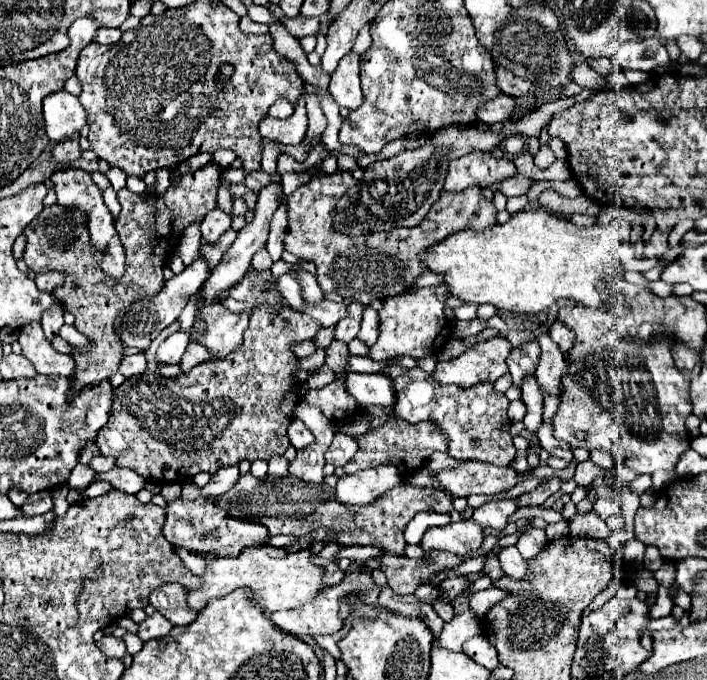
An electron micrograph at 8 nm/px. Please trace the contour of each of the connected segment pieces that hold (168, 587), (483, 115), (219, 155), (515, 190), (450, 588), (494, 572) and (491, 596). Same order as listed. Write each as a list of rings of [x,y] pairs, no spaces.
[[[164,583],[162,587],[150,593],[150,603],[166,615],[172,625],[188,625],[196,619],[198,613],[190,611],[186,603],[186,587],[180,583]]]
[[[500,93],[490,103],[484,103],[476,113],[478,113],[478,119],[488,123],[488,125],[504,123],[506,119],[510,119],[514,115],[514,99],[504,95],[504,93]]]
[[[220,149],[214,153],[214,161],[218,161],[218,165],[222,165],[222,167],[232,165],[234,159],[236,159],[236,153],[232,149]]]
[[[518,173],[518,175],[510,177],[510,179],[506,179],[504,183],[500,183],[500,191],[502,191],[506,197],[526,195],[532,183],[534,183],[532,179],[528,179],[528,177],[524,177],[524,175],[520,175],[520,173]]]
[[[480,571],[478,573],[468,574],[464,576],[460,576],[458,578],[447,579],[442,582],[440,585],[440,591],[442,591],[442,595],[444,595],[444,599],[448,599],[448,601],[452,601],[456,595],[458,595],[466,583],[474,583],[481,576],[485,575],[484,571]]]
[[[494,553],[488,557],[486,571],[488,571],[488,575],[490,575],[492,583],[498,583],[502,577],[506,577],[506,573],[502,571],[502,567],[500,567],[500,563],[498,563],[498,559],[496,559],[496,555],[494,555]]]
[[[490,587],[490,589],[484,589],[484,591],[476,591],[470,595],[470,607],[472,611],[482,617],[494,603],[502,601],[504,597],[508,595],[506,589],[498,589],[498,587]]]

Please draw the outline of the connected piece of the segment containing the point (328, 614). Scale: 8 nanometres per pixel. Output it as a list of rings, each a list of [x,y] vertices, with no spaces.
[[[354,575],[350,581],[322,589],[314,603],[308,603],[294,611],[276,611],[270,615],[270,619],[276,627],[294,637],[338,633],[342,629],[342,619],[338,615],[340,599],[350,591],[354,591]]]

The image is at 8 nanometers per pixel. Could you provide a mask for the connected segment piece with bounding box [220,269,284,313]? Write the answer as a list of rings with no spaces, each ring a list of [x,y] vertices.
[[[250,269],[248,275],[232,287],[228,293],[220,297],[222,305],[226,305],[230,311],[252,311],[258,305],[284,305],[282,297],[274,289],[274,277],[268,271],[256,271]]]

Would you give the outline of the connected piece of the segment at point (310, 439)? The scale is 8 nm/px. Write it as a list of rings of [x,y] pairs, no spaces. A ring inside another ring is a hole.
[[[294,419],[288,427],[288,437],[290,437],[290,443],[296,447],[296,449],[302,449],[302,447],[308,447],[310,443],[314,443],[314,435],[310,433],[310,429],[300,421],[300,419]]]

